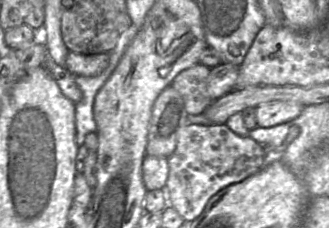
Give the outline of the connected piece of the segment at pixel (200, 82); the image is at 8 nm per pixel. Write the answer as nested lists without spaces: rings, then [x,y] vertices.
[[[198,63],[178,74],[170,84],[183,98],[189,115],[201,115],[213,102],[207,89],[210,69]]]

